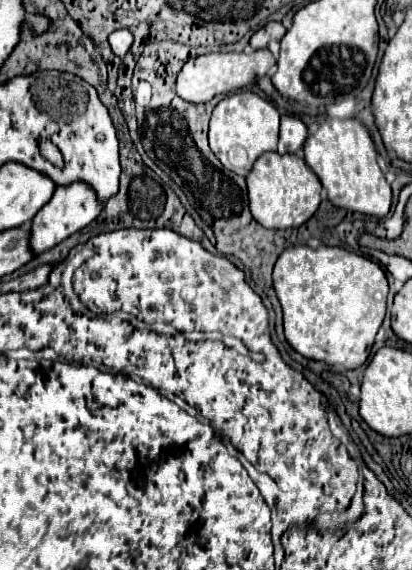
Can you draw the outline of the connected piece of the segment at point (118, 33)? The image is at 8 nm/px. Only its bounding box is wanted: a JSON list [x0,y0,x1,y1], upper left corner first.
[109,30,133,56]

